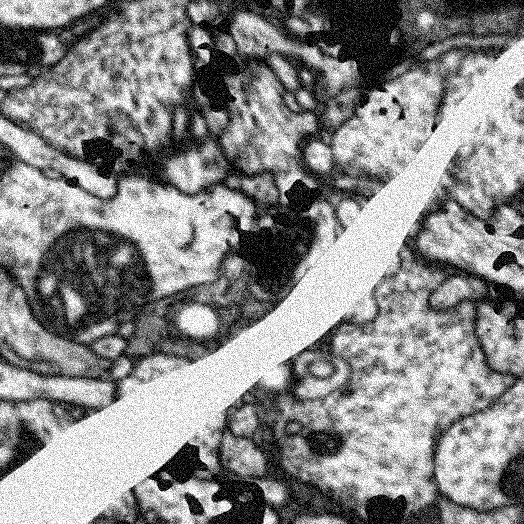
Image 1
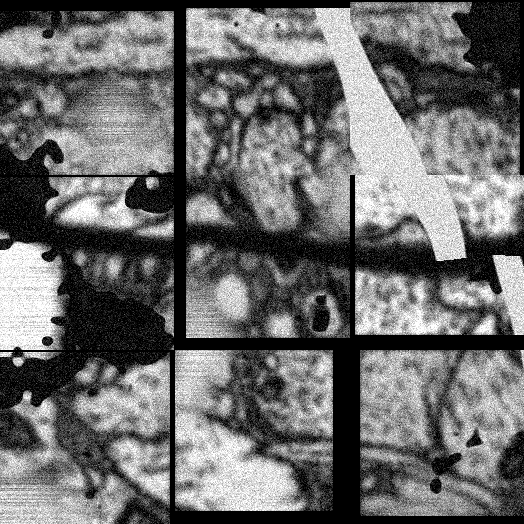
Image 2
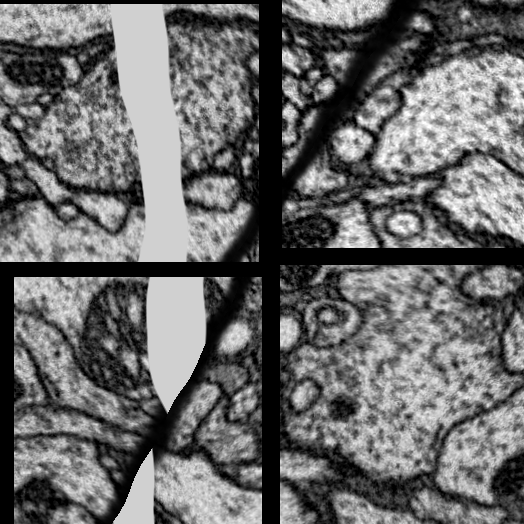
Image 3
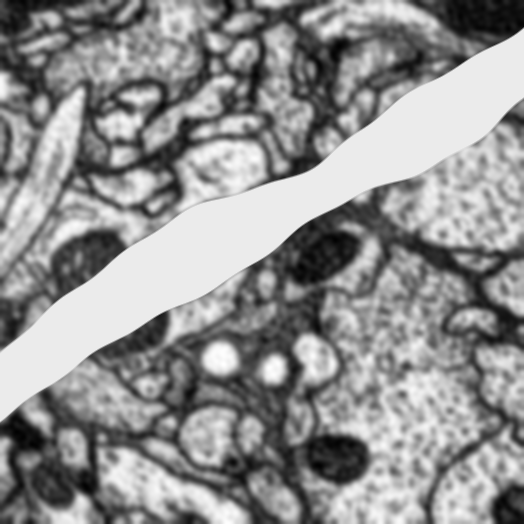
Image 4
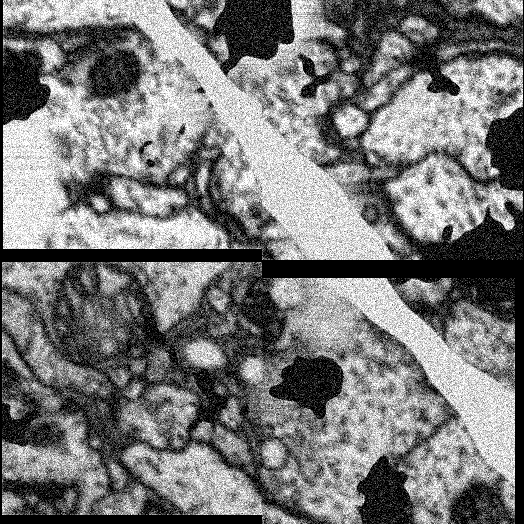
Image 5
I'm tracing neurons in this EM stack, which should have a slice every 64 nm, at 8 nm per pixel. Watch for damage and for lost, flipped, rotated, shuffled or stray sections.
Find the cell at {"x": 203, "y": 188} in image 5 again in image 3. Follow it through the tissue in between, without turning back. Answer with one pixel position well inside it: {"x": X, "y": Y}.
{"x": 247, "y": 163}

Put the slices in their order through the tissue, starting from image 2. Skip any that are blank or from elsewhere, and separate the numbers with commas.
2, 5, 3, 1, 4

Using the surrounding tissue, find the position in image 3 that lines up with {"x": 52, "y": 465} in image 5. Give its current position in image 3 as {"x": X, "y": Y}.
{"x": 53, "y": 475}

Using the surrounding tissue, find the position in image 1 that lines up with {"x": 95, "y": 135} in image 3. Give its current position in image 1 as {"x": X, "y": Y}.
{"x": 77, "y": 108}

